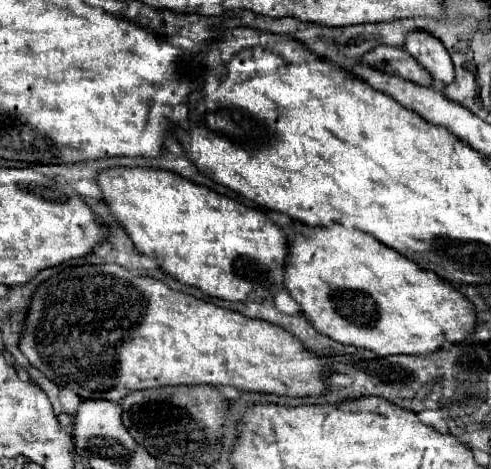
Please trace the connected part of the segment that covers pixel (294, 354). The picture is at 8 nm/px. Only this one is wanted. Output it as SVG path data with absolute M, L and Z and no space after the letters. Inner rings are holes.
M118 264L62 268L56 276L42 282L30 298L18 346L34 368L80 398L118 402L130 390L176 384L224 384L238 390L288 396L320 396L324 390L320 374L326 372L326 364L308 354L300 340L284 328L176 292L160 280L136 276Z

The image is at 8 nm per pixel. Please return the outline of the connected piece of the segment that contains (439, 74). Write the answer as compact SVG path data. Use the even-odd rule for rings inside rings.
M424 30L408 32L404 48L430 72L434 80L442 80L444 84L450 84L450 80L454 80L454 66L450 54L442 46L442 42L430 32Z

